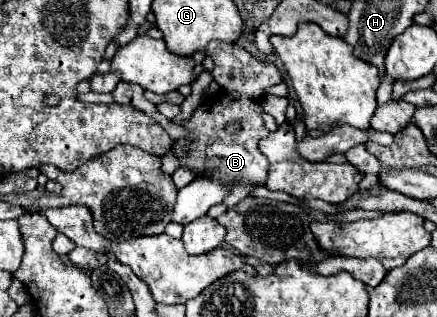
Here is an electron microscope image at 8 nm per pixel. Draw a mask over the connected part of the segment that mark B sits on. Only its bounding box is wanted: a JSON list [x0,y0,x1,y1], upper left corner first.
[172,40,282,208]

